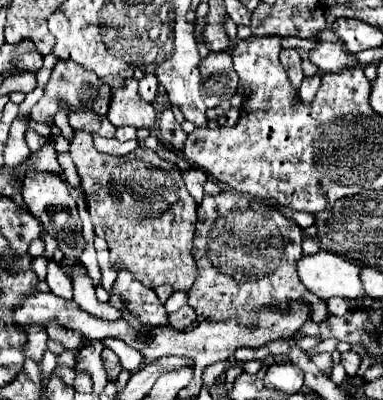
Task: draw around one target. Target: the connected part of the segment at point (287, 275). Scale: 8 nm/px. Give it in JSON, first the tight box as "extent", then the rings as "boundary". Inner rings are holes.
{"extent":[187,192,329,324],"boundary":[[[239,192],[205,196],[201,208],[197,208],[193,246],[199,276],[187,292],[187,304],[199,316],[207,316],[211,322],[237,316],[243,324],[255,324],[259,312],[267,306],[287,308],[291,300],[305,300],[311,304],[313,314],[317,314],[317,324],[325,322],[329,318],[325,302],[313,296],[297,276],[296,265],[303,256],[302,239],[302,229],[281,216],[275,206],[265,206],[261,202],[255,204],[251,198],[241,196]],[[257,226],[269,228],[269,236],[263,240],[263,250],[261,236],[257,236]],[[273,228],[279,232],[277,238],[273,236]]]}

